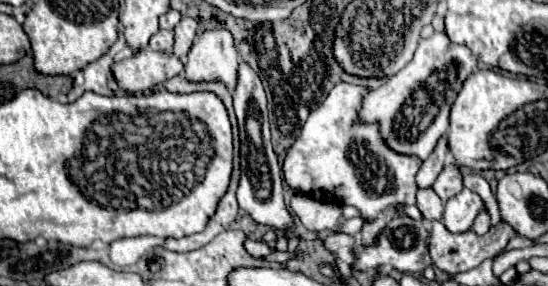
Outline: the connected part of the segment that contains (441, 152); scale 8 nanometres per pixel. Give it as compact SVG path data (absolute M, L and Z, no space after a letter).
M440 138L440 142L434 148L434 152L428 156L428 160L422 162L422 166L420 166L418 174L416 174L418 188L430 188L434 184L436 176L444 168L446 156L448 156L448 142L446 142L446 138Z

